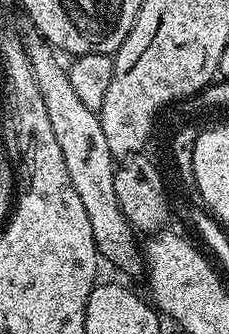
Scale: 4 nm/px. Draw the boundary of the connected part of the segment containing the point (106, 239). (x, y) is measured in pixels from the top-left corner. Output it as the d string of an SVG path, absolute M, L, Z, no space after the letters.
M34 27L28 28L28 33L22 34L21 40L31 60L33 79L37 79L37 91L41 91L41 99L45 99L45 111L49 115L49 124L53 126L53 135L61 146L69 179L72 180L73 187L85 206L89 223L92 224L93 237L100 256L121 272L142 278L145 273L145 253L141 245L135 242L136 230L131 228L117 203L115 158L106 142L98 112L81 103L81 98L73 91L73 83L69 83L64 62L55 58L56 50L48 45Z

